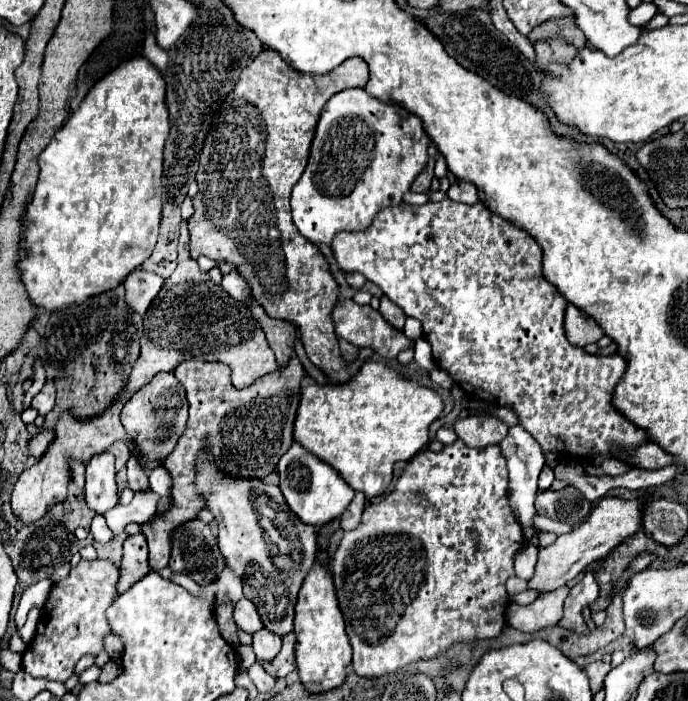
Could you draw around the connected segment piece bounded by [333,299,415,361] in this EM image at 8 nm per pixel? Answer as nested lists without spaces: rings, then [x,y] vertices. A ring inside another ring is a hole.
[[[345,299],[343,303],[337,303],[335,311],[333,311],[333,321],[335,321],[335,333],[337,337],[357,345],[357,347],[373,347],[377,355],[395,361],[397,355],[409,347],[415,345],[415,341],[411,341],[403,331],[393,329],[377,309],[373,309],[371,305],[357,305],[353,299]]]

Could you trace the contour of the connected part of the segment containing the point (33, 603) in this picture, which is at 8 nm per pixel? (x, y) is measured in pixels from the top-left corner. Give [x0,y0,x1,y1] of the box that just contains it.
[15,579,53,627]

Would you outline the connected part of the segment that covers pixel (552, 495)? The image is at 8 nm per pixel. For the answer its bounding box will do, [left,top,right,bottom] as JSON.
[535,487,591,527]

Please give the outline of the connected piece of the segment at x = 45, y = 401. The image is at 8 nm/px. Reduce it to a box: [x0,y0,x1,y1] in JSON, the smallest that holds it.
[31,381,57,415]

